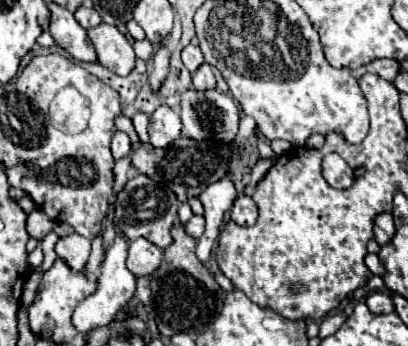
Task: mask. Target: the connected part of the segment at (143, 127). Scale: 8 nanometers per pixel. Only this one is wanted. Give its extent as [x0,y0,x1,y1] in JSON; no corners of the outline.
[132,112,150,144]

